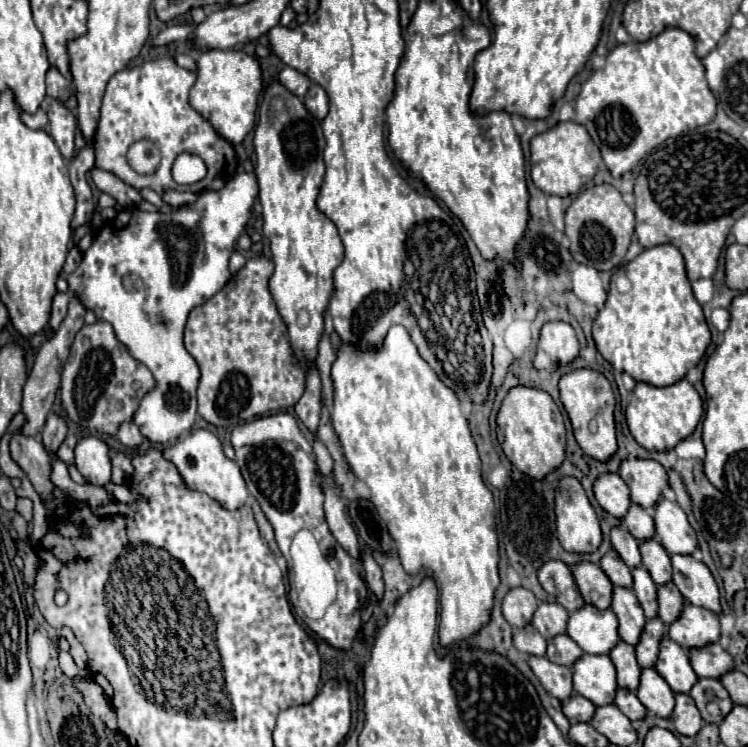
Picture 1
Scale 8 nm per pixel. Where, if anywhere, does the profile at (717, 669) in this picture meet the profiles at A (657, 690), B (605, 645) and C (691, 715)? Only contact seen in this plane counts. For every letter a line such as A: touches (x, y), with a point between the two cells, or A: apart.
A: apart
B: apart
C: apart

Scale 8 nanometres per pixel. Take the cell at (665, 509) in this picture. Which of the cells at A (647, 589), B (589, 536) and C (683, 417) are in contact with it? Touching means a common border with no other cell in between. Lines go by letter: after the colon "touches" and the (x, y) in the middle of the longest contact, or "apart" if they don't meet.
A: apart
B: apart
C: apart

